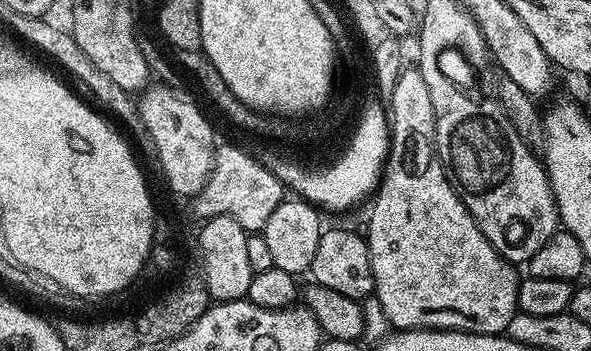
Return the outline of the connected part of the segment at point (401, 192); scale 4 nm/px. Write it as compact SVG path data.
M405 67L398 76L394 85L394 94L387 100L389 120L389 155L380 179L380 185L375 190L372 198L373 210L369 213L369 254L371 255L371 271L373 272L373 293L377 298L377 304L381 306L383 315L389 320L394 330L402 329L458 329L461 333L496 333L504 334L508 330L511 319L517 312L517 287L519 276L515 270L514 262L503 259L495 247L479 231L475 219L467 211L467 207L461 202L461 196L453 189L449 182L449 175L441 166L441 160L437 154L437 143L435 141L435 107L431 107L431 95L427 91L427 83L423 83L423 75L420 68Z

